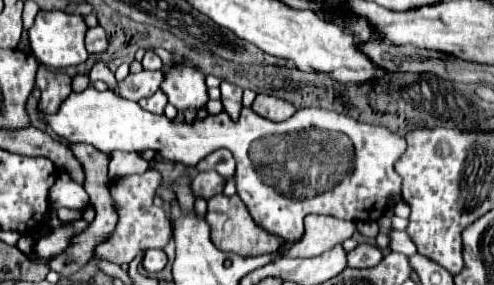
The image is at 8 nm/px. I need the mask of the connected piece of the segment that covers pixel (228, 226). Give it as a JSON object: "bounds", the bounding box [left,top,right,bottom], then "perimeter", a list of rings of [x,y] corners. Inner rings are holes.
{"bounds":[205,194,286,256],"perimeter":[[[217,194],[215,198],[211,198],[205,218],[207,218],[209,226],[211,226],[213,244],[225,252],[234,252],[241,254],[241,256],[259,256],[279,250],[281,243],[286,242],[283,238],[268,234],[257,226],[251,218],[247,207],[241,202],[241,198],[237,194],[235,196]]]}

